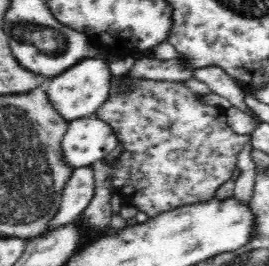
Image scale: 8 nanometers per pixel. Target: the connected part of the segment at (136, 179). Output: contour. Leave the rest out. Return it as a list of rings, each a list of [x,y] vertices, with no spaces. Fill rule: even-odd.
[[[113,76],[109,98],[99,107],[96,115],[112,126],[122,151],[116,163],[112,165],[103,161],[95,161],[92,164],[96,180],[94,197],[77,220],[88,234],[85,245],[89,244],[93,237],[109,229],[113,215],[109,200],[115,194],[121,194],[128,203],[150,218],[185,205],[207,202],[213,199],[217,188],[234,176],[238,154],[245,145],[251,145],[251,135],[237,134],[229,126],[225,109],[206,106],[198,95],[191,92],[182,82],[132,77],[134,89],[130,93],[121,93],[121,89],[114,82],[117,82],[117,76]]]

